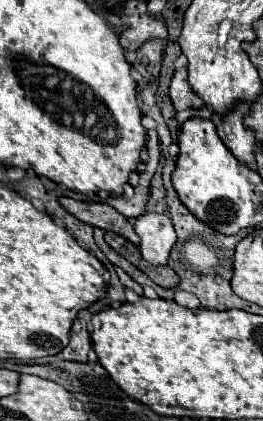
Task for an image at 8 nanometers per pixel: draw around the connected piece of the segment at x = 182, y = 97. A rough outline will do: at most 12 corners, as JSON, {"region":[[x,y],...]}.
{"region":[[186,68],[170,84],[174,110],[202,108],[204,102],[188,84]]}

